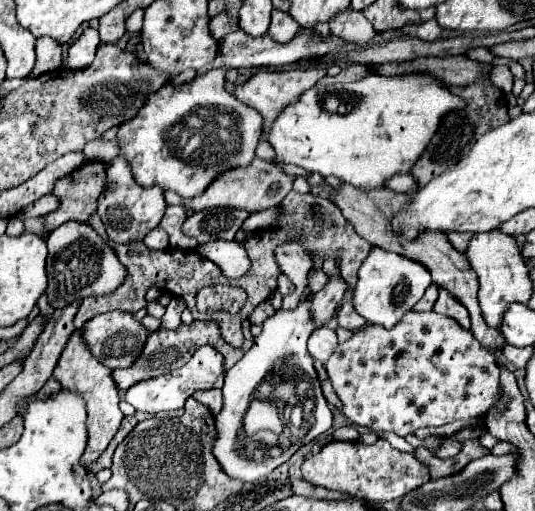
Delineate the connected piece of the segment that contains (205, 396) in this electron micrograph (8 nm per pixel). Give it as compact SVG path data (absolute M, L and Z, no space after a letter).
M207 390L207 392L195 392L193 394L195 400L199 400L203 406L207 406L215 416L221 412L223 406L223 398L221 398L221 390Z

